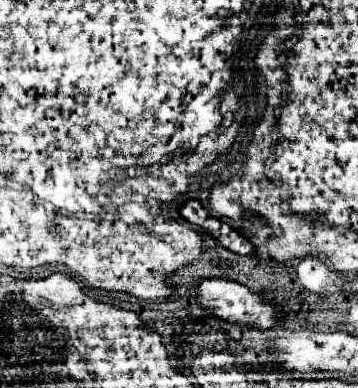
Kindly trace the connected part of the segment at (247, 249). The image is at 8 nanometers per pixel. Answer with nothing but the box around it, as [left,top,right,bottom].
[213,233,255,255]

